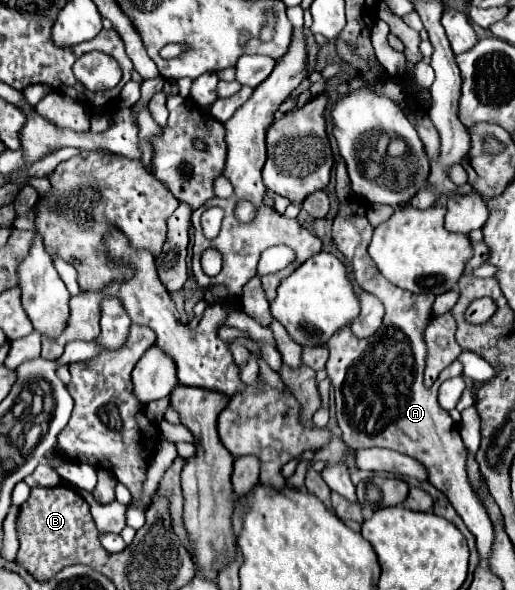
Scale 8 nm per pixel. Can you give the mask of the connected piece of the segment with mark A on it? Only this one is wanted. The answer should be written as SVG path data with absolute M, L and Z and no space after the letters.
M351 195L341 207L339 213L335 217L333 223L333 241L337 245L337 249L351 261L353 265L353 273L355 273L355 281L361 285L363 291L375 295L379 301L383 301L383 305L387 307L385 311L385 321L381 325L381 329L369 337L369 339L357 339L353 337L353 333L349 331L349 327L343 327L339 333L335 333L327 347L329 347L329 361L327 361L327 375L335 387L335 407L337 407L337 421L339 421L339 429L341 429L341 437L345 441L345 445L349 449L369 449L369 447L387 447L393 451L401 451L417 461L421 461L427 471L429 471L429 483L433 483L439 491L443 491L451 505L455 507L455 511L459 513L459 517L463 519L463 523L467 525L467 529L475 535L477 539L477 551L483 559L487 559L489 549L493 545L493 527L489 521L489 515L485 513L485 509L481 507L481 501L477 501L475 491L471 489L469 481L467 481L467 471L465 471L465 459L467 459L467 449L461 441L461 435L457 431L457 425L453 423L453 419L449 417L449 413L445 409L441 409L438 403L439 385L445 379L457 377L461 375L461 363L451 363L447 365L441 375L437 377L437 381L431 387L425 387L423 383L423 371L425 371L425 357L427 357L427 349L425 349L425 337L423 331L431 321L431 307L435 301L433 293L409 293L403 291L399 287L395 287L373 265L367 247L373 235L373 227L369 225L367 217L365 217L365 209L367 209L367 201L363 197Z

